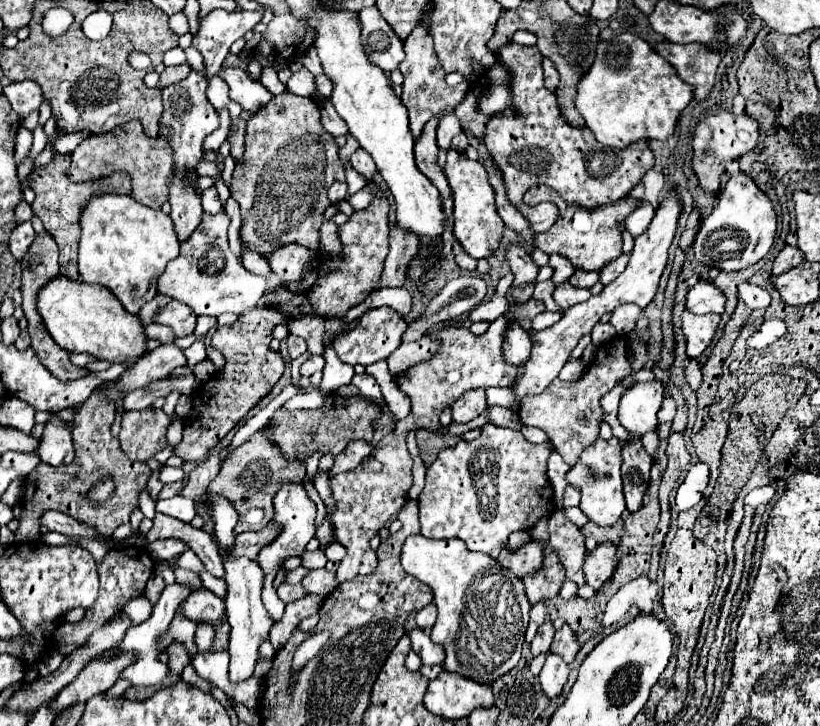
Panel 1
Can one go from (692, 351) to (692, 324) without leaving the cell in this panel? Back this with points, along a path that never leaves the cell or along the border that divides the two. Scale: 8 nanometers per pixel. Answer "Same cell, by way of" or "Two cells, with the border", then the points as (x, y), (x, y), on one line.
Same cell, by way of (693, 338)

